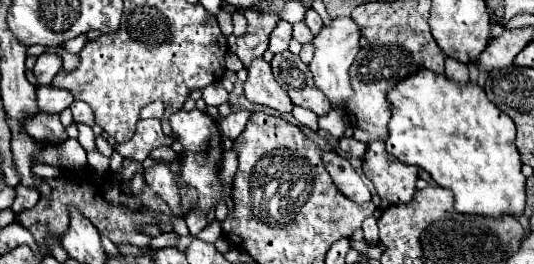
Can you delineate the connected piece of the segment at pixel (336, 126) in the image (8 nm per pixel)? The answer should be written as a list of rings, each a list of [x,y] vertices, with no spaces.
[[[332,109],[332,113],[328,113],[326,117],[318,117],[318,127],[320,129],[324,129],[324,131],[328,131],[332,137],[342,137],[342,133],[344,133],[344,129],[348,127],[348,119],[346,119],[346,113],[342,111],[342,113],[336,113],[334,109]]]

